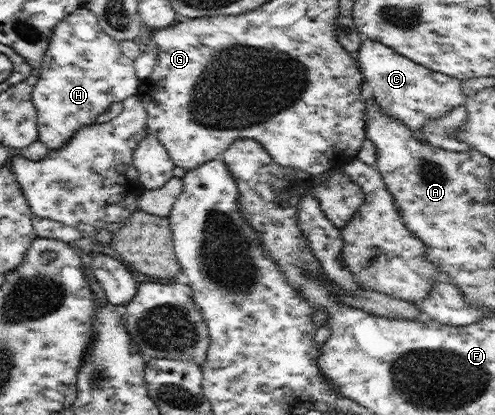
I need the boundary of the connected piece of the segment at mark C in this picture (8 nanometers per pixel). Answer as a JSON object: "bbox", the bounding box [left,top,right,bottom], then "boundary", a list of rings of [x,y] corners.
{"bbox":[358,39,466,141],"boundary":[[[363,39],[358,52],[358,64],[369,96],[378,102],[386,116],[406,124],[418,141],[426,141],[422,128],[428,122],[444,118],[454,106],[464,105],[466,95],[461,80],[415,64],[386,44]]]}

